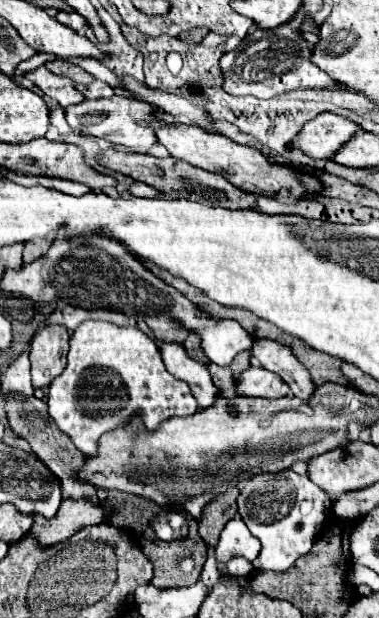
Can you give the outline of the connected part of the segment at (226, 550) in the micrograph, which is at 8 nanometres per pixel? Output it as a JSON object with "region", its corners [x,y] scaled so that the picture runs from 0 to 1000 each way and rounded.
{"region":[[[631,833],[615,837],[583,862],[583,872],[573,882],[573,905],[594,911],[615,898],[641,898],[646,905],[668,908],[683,898],[683,892],[689,892],[683,872],[657,862],[657,856],[646,853]]]}

